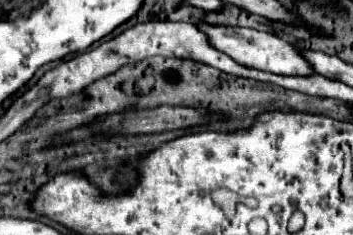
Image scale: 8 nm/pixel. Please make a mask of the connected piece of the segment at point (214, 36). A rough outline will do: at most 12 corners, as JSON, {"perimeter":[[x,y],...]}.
{"perimeter":[[199,25],[241,65],[311,77],[301,51],[263,31]]}

